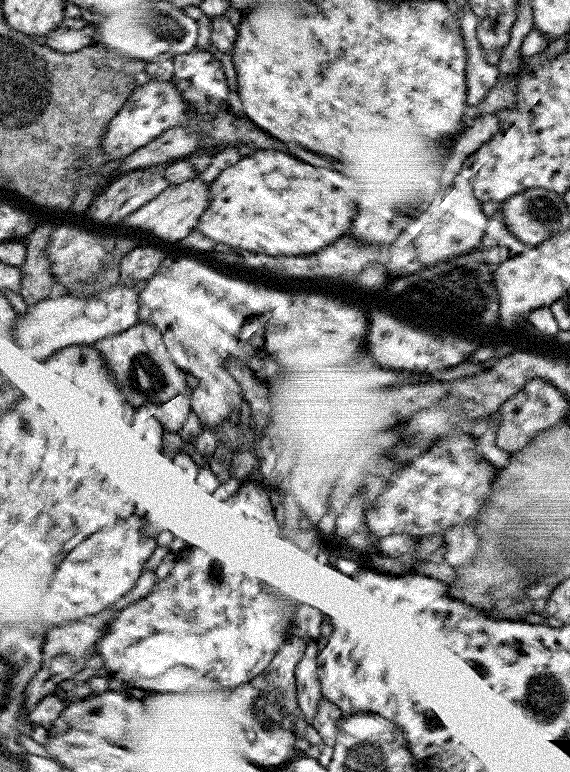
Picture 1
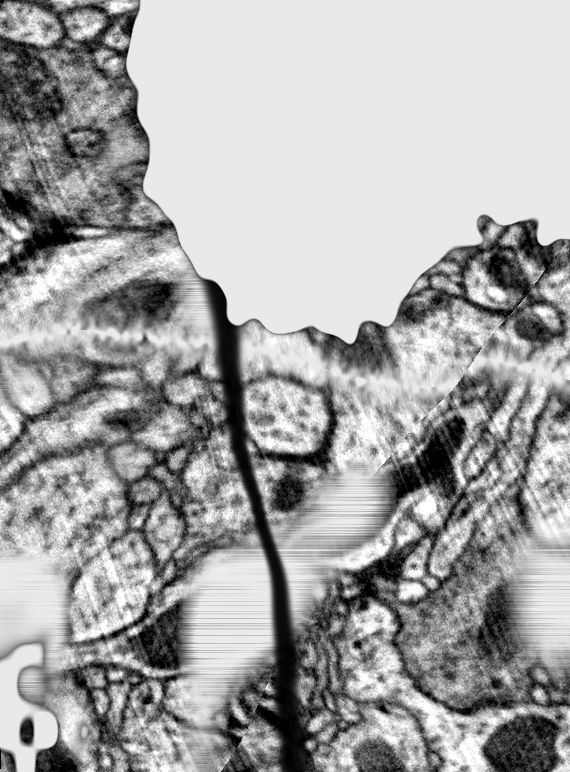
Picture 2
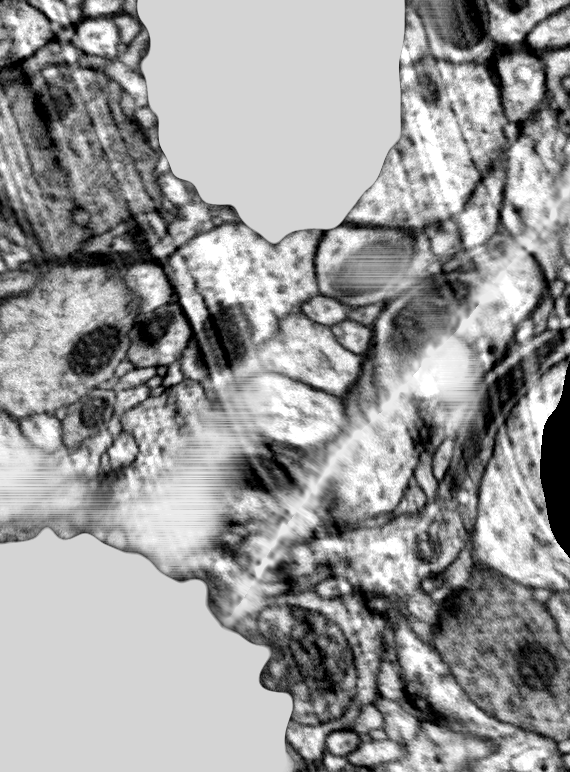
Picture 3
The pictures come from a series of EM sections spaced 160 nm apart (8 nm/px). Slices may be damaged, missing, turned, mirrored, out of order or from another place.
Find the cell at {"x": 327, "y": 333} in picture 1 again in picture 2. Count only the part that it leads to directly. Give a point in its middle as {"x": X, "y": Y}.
{"x": 285, "y": 420}

